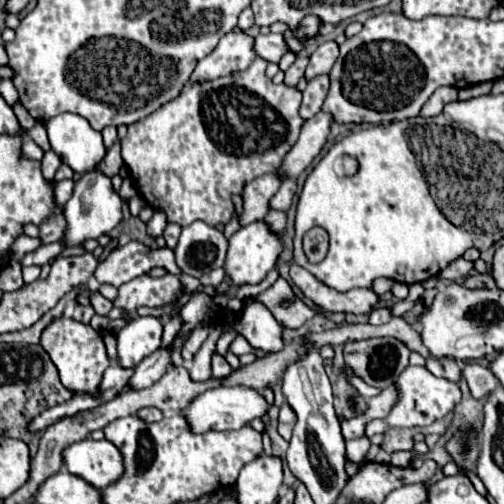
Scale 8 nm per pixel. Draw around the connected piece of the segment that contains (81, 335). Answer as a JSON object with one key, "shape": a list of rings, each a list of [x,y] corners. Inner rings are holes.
{"shape":[[[61,315],[61,317],[53,319],[49,323],[49,327],[45,327],[45,331],[41,333],[41,345],[49,353],[55,367],[59,369],[61,383],[69,391],[73,391],[73,393],[81,393],[81,391],[95,393],[99,389],[103,371],[111,365],[111,361],[107,357],[107,349],[105,349],[101,333],[97,333],[91,325],[77,323],[75,319]]]}

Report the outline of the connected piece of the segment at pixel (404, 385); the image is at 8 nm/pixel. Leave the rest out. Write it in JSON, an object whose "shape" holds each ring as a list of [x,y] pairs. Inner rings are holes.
{"shape":[[[407,367],[395,381],[399,401],[395,403],[393,411],[379,423],[371,423],[367,427],[367,437],[373,437],[375,433],[383,433],[391,427],[427,427],[433,421],[445,417],[447,413],[453,411],[453,407],[461,401],[461,391],[457,383],[451,383],[447,379],[435,377],[431,371],[425,367]]]}

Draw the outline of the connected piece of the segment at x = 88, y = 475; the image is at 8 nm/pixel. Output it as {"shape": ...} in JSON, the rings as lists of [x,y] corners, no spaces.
{"shape":[[[83,439],[63,449],[63,465],[95,489],[105,489],[123,475],[123,457],[107,439]]]}

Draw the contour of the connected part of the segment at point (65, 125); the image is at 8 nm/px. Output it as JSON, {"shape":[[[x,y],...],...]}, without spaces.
{"shape":[[[61,113],[47,125],[51,149],[69,165],[77,175],[95,169],[105,157],[101,133],[95,131],[87,119],[75,113]]]}

